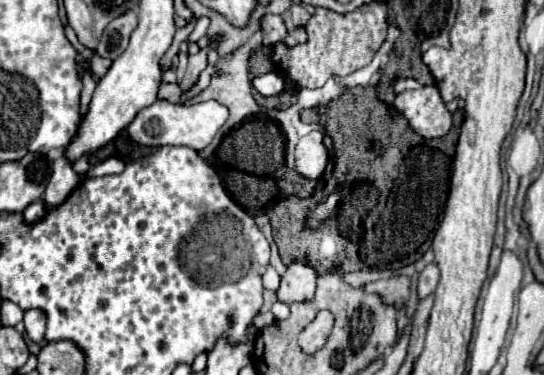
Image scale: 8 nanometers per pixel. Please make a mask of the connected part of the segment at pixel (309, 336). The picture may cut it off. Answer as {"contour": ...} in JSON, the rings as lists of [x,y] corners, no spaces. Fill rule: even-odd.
{"contour":[[[320,311],[318,317],[300,333],[300,347],[304,353],[316,353],[328,339],[334,325],[330,311]]]}

